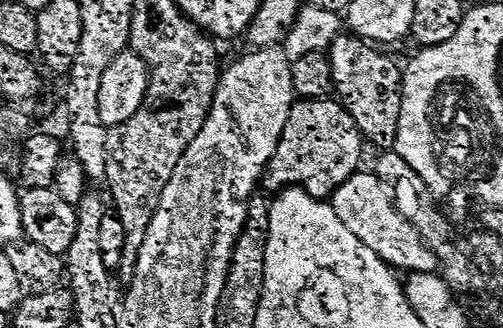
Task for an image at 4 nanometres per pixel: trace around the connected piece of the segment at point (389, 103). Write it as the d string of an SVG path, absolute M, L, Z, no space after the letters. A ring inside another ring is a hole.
M344 35L336 39L330 48L331 70L330 77L332 83L336 86L335 94L339 102L350 113L354 125L360 130L361 135L369 144L372 143L377 149L392 149L396 146L396 130L400 120L400 106L403 101L401 91L401 68L396 68L396 63L388 55L383 55L383 50L375 46L367 45L365 42L354 37Z

